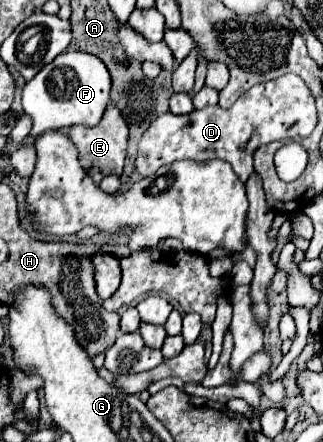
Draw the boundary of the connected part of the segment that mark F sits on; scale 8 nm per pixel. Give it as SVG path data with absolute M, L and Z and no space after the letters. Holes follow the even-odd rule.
M65 51L59 59L53 59L39 75L27 81L23 89L23 111L33 119L31 135L39 135L47 129L69 129L73 125L95 127L107 105L111 93L111 77L103 61L83 51ZM43 117L43 119L39 119ZM55 117L55 119L51 119Z

